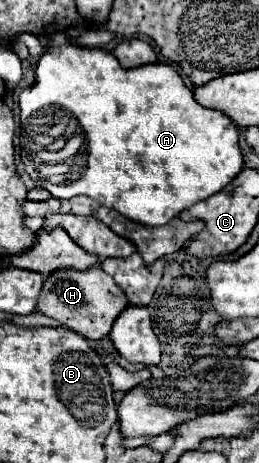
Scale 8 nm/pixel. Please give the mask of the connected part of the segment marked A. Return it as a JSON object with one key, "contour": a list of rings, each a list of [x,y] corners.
{"contour":[[[61,32],[49,38],[49,46],[37,64],[33,86],[25,88],[19,96],[19,108],[23,136],[49,134],[53,126],[71,126],[73,138],[59,152],[49,152],[35,142],[23,142],[21,160],[37,186],[61,200],[79,194],[103,200],[119,214],[147,226],[167,224],[167,220],[175,218],[181,210],[223,190],[243,168],[239,136],[233,122],[223,112],[203,108],[169,64],[155,62],[125,70],[111,52],[79,46],[73,38]]]}

